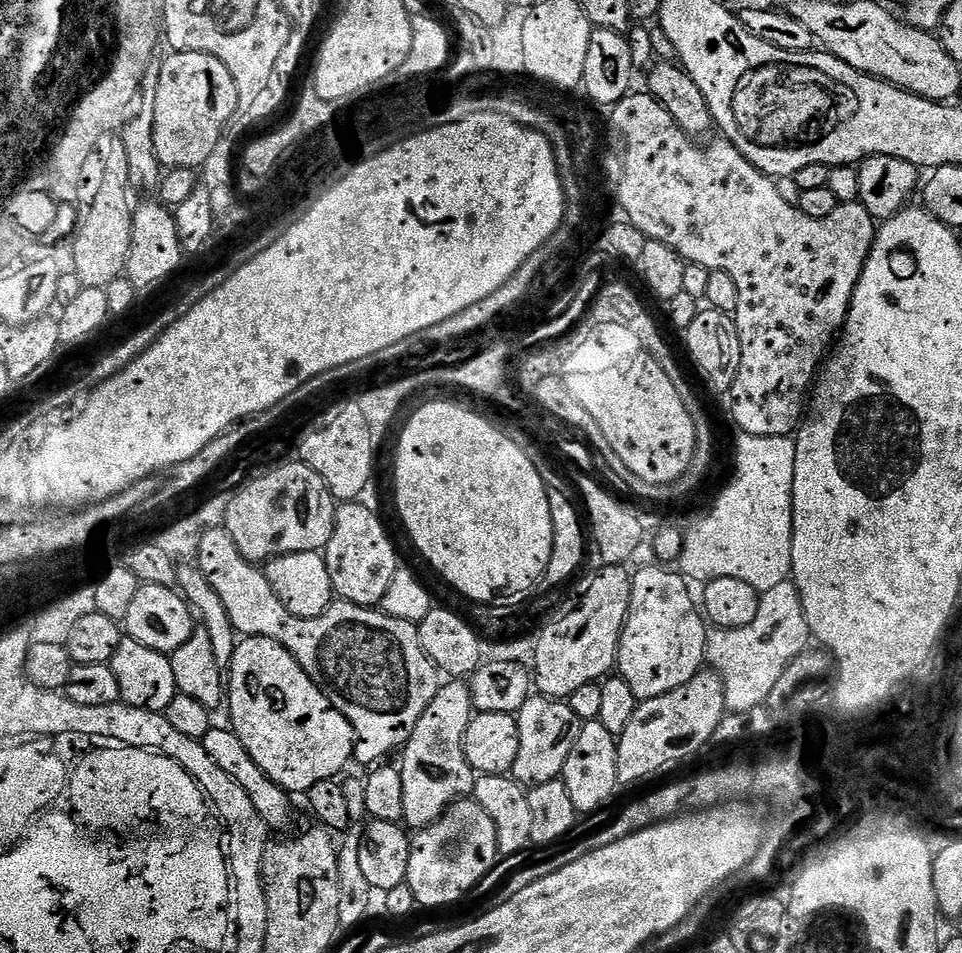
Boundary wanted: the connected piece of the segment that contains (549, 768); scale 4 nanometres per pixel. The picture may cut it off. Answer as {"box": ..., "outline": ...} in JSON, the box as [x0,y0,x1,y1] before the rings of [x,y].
{"box":[510,694,582,786],"outline":[[[533,694],[515,713],[515,717],[518,726],[518,758],[514,758],[510,773],[512,779],[525,786],[561,779],[566,758],[570,758],[570,750],[574,750],[574,742],[578,742],[582,723],[578,714],[574,714],[574,710],[570,710],[563,699]]]}

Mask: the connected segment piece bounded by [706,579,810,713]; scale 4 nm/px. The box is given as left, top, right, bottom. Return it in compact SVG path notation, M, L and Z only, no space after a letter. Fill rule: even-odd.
M791 579L778 582L774 590L761 595L758 618L754 618L750 626L713 627L708 633L706 660L724 681L724 702L727 711L748 712L752 707L763 705L777 685L778 678L809 644L808 619L804 613L800 591Z

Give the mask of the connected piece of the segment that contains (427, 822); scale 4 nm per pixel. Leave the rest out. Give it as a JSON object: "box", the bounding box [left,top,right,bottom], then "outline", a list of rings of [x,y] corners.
{"box":[398,678,477,829],"outline":[[[452,678],[441,683],[434,702],[418,718],[418,726],[414,726],[414,734],[410,734],[398,761],[402,774],[403,823],[409,829],[430,826],[455,800],[472,796],[477,773],[472,771],[464,753],[464,735],[473,715],[471,687],[463,679]]]}

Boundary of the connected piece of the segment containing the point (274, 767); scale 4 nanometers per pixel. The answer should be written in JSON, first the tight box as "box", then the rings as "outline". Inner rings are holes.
{"box":[226,636,356,794],"outline":[[[249,636],[236,645],[234,670],[226,676],[226,709],[232,715],[230,727],[246,746],[250,758],[275,784],[289,794],[307,794],[314,782],[339,777],[353,759],[356,731],[335,708],[327,692],[306,675],[302,666],[281,644],[270,638]]]}

